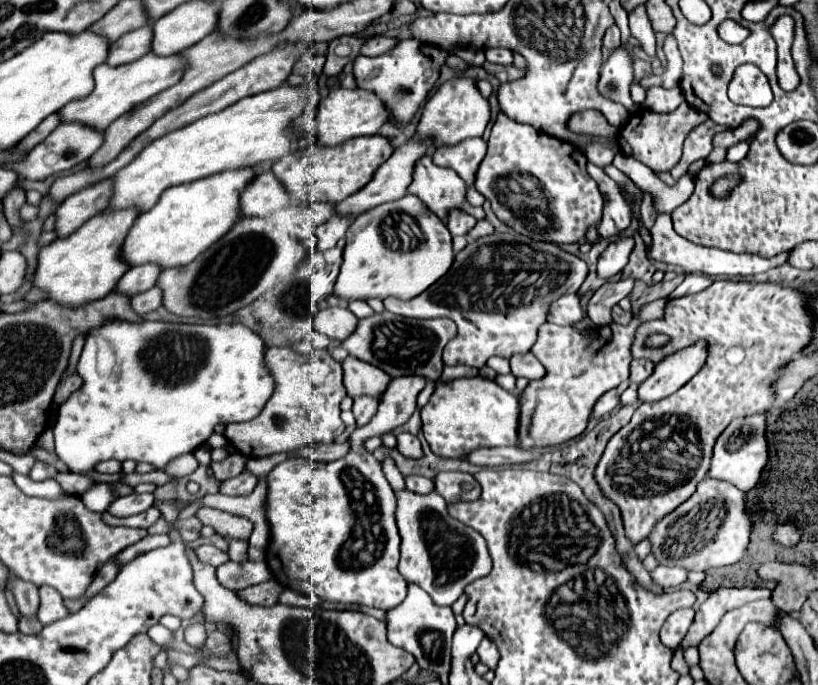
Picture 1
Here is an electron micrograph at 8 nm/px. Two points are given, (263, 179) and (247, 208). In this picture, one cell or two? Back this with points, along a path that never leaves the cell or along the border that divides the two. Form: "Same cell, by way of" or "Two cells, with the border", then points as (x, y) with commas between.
Same cell, by way of (253, 193)

